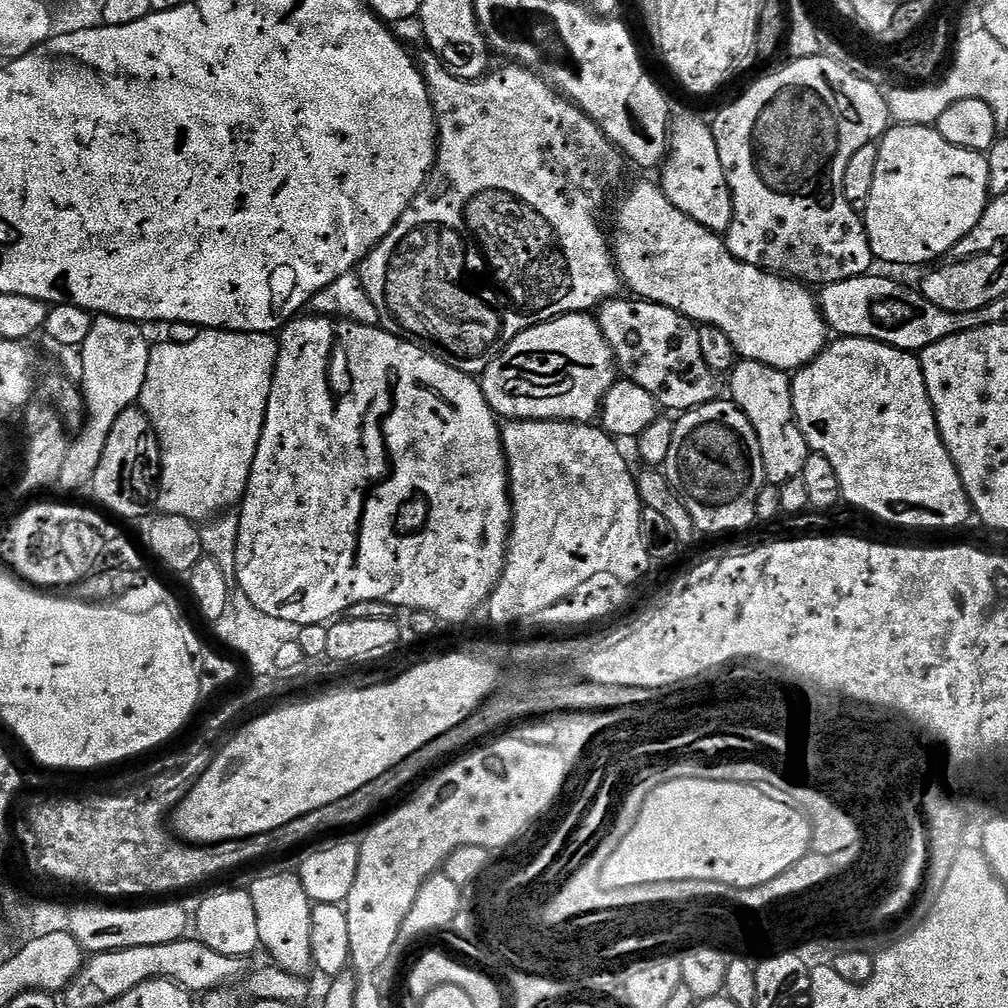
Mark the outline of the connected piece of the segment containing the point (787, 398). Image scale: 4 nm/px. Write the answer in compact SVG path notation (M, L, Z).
M741 359L732 369L730 379L732 403L739 406L746 418L750 418L750 426L754 426L754 434L758 434L765 481L769 485L779 486L798 478L802 474L802 466L806 466L810 449L802 430L796 424L789 373L762 362Z

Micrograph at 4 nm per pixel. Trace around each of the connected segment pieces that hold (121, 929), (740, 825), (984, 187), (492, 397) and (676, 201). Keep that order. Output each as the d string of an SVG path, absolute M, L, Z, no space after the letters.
M152 902L149 908L103 908L100 904L80 904L77 908L73 907L70 911L69 932L72 937L78 941L84 948L85 953L95 954L97 952L113 952L114 950L122 950L123 948L133 948L134 946L162 946L162 942L174 942L175 940L183 940L190 932L190 912L183 908L180 904L156 904L160 902Z
M693 776L690 778L682 778L681 780L668 781L664 785L658 786L657 789L654 789L650 795L648 795L646 802L640 805L640 816L637 818L637 820L633 820L632 827L624 833L624 836L620 839L619 844L616 845L615 850L609 852L607 860L605 860L602 865L603 883L610 888L629 888L630 886L642 886L643 884L674 884L687 880L705 880L706 882L722 883L732 888L749 889L752 887L760 887L764 883L770 882L771 879L778 877L778 875L782 874L783 871L790 869L790 867L794 866L796 862L798 862L801 858L803 858L803 856L810 852L812 846L812 825L810 825L807 815L805 815L805 813L801 811L799 807L793 806L788 802L783 804L782 801L775 800L774 797L767 796L767 794L772 795L765 791L763 787L754 784L742 784L740 782L718 782L717 780L703 780L702 778L694 778Z
M898 124L889 127L878 141L874 186L870 186L870 198L862 209L864 229L872 255L877 261L885 260L888 264L931 265L947 257L952 247L966 238L974 226L978 226L978 218L982 218L989 199L988 158L985 153L954 146L946 142L946 138L942 138L935 127L926 124Z
M567 312L514 337L482 374L482 387L492 411L505 421L569 420L572 424L592 424L599 417L606 390L616 379L616 357L602 334L599 319L592 314Z
M684 118L673 125L670 151L660 172L660 187L672 205L712 232L727 233L733 218L733 200L721 158L718 157L717 142L707 121L704 123L696 118Z

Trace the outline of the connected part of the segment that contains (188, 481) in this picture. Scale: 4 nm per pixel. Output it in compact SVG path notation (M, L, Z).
M205 328L194 342L163 343L151 345L145 385L138 401L139 407L150 418L160 443L158 508L165 516L207 522L243 501L250 470L254 466L254 454L262 438L280 342L267 332Z

